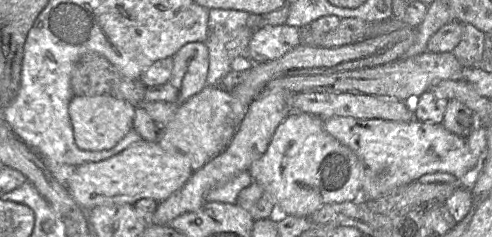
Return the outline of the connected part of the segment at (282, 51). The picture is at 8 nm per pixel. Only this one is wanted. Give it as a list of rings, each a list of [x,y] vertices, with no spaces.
[[[286,23],[277,26],[261,26],[254,30],[248,54],[256,64],[278,59],[300,44],[302,44],[300,28]]]

